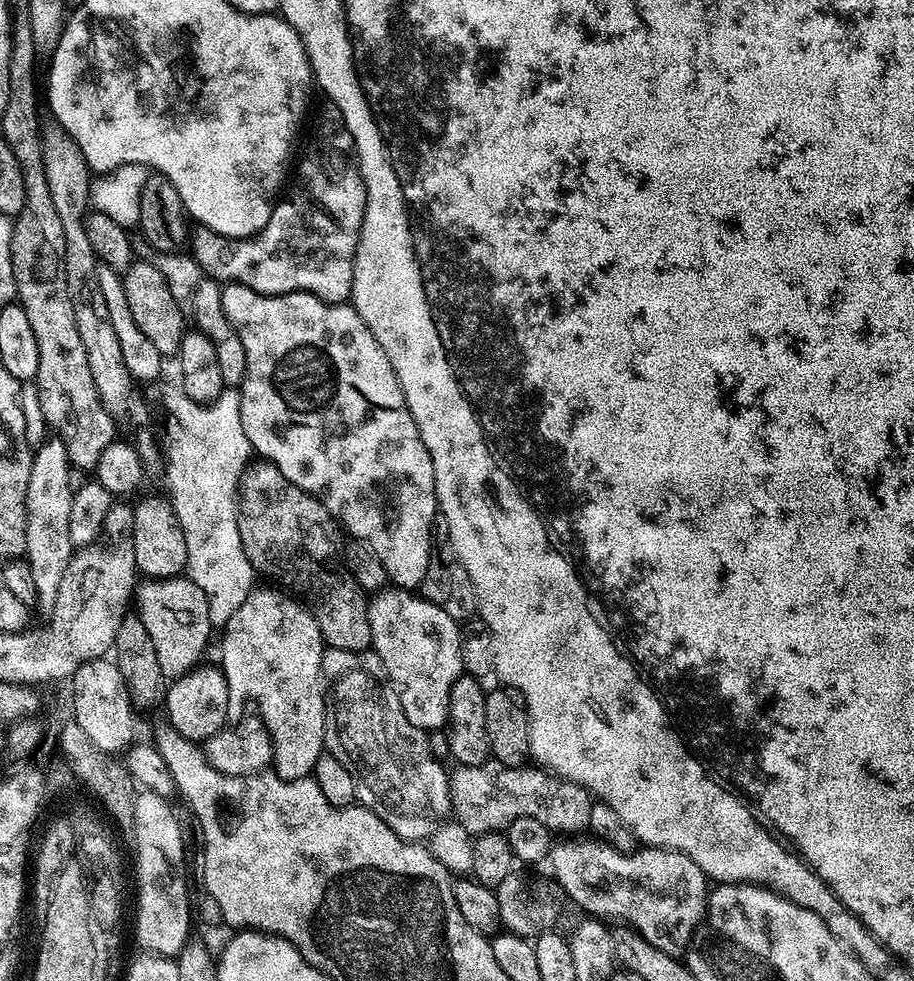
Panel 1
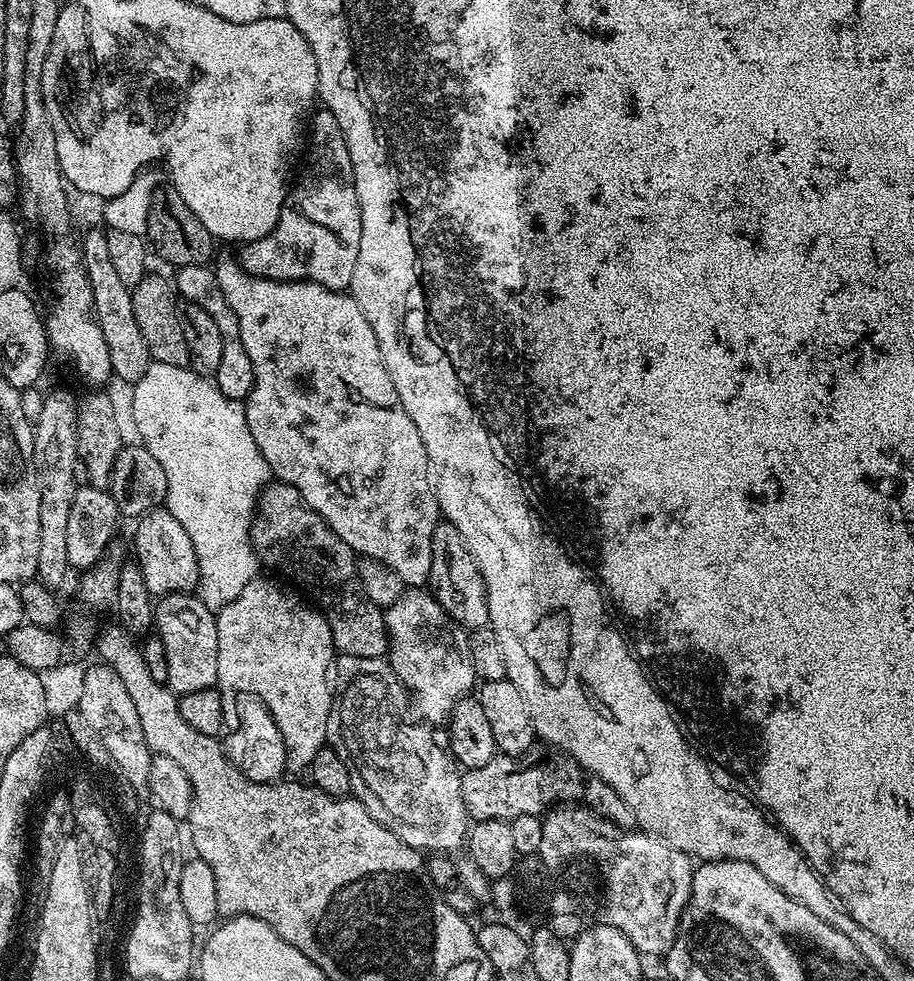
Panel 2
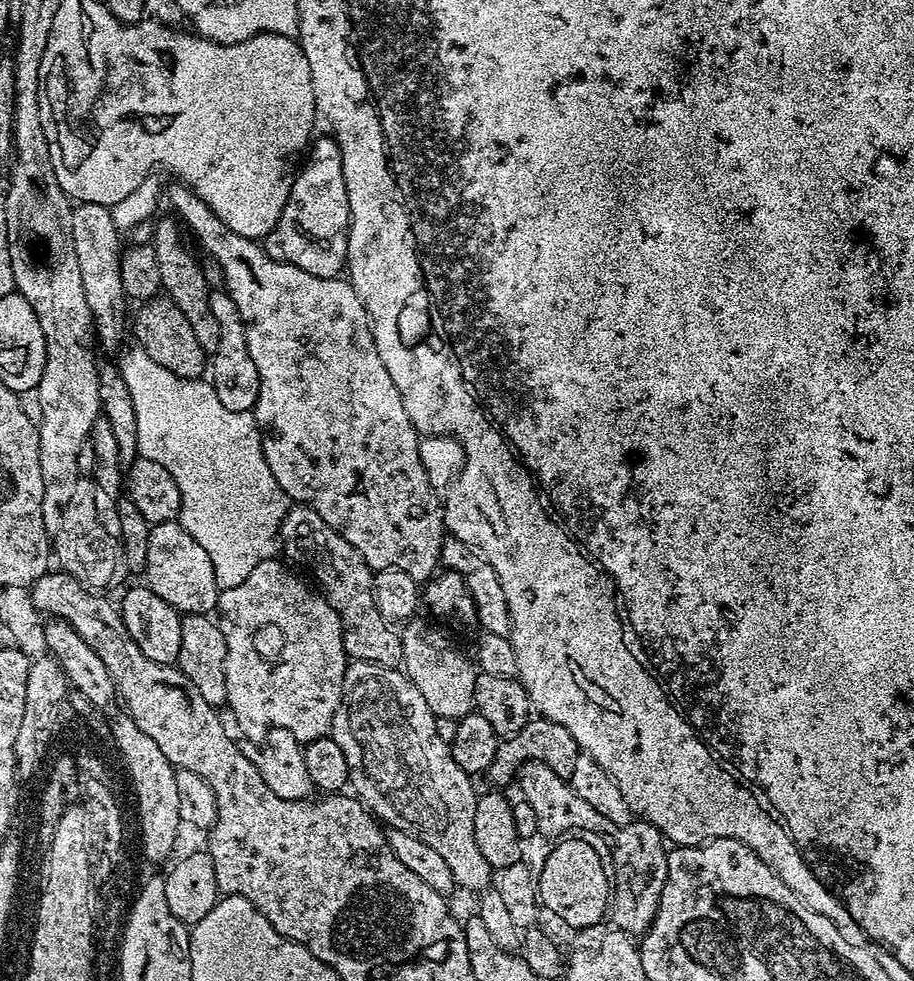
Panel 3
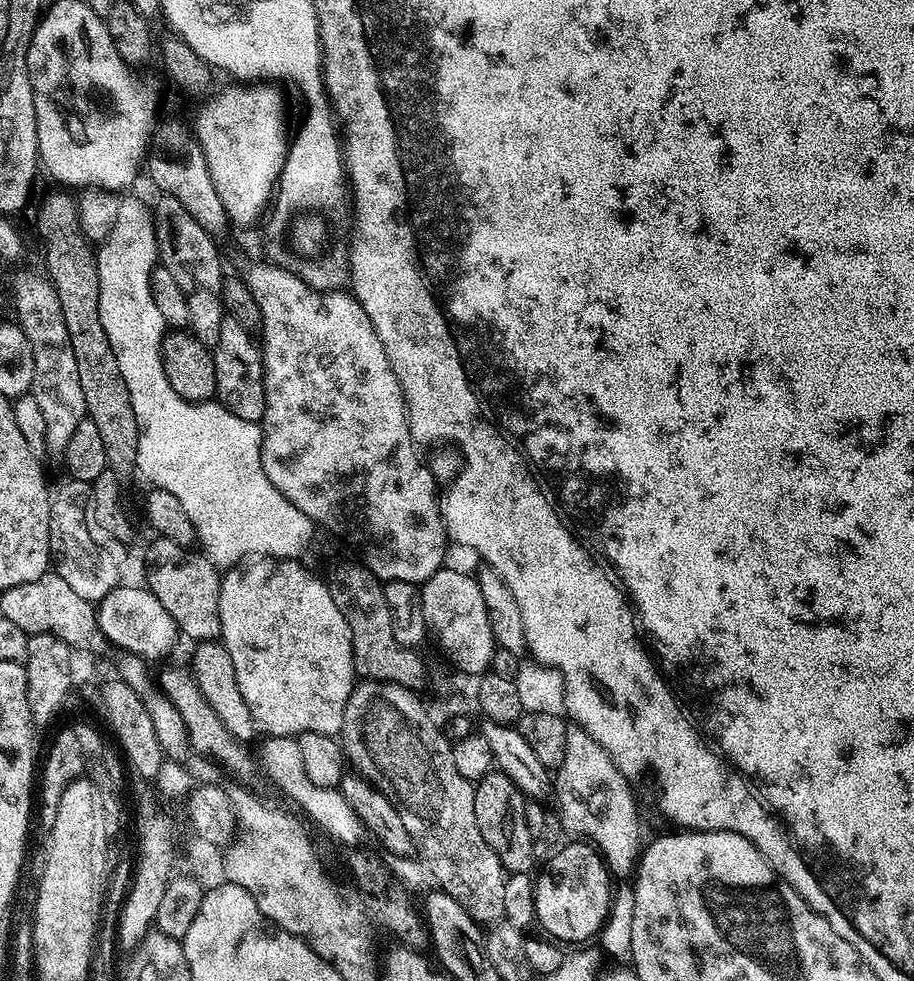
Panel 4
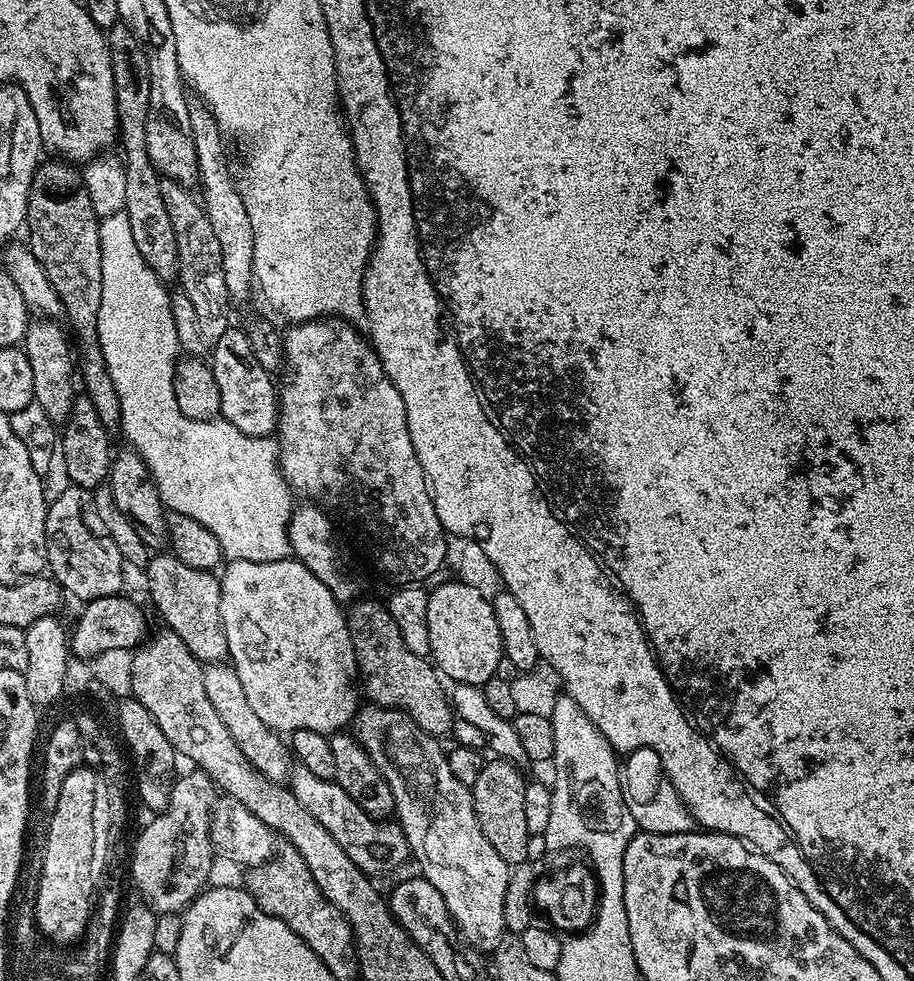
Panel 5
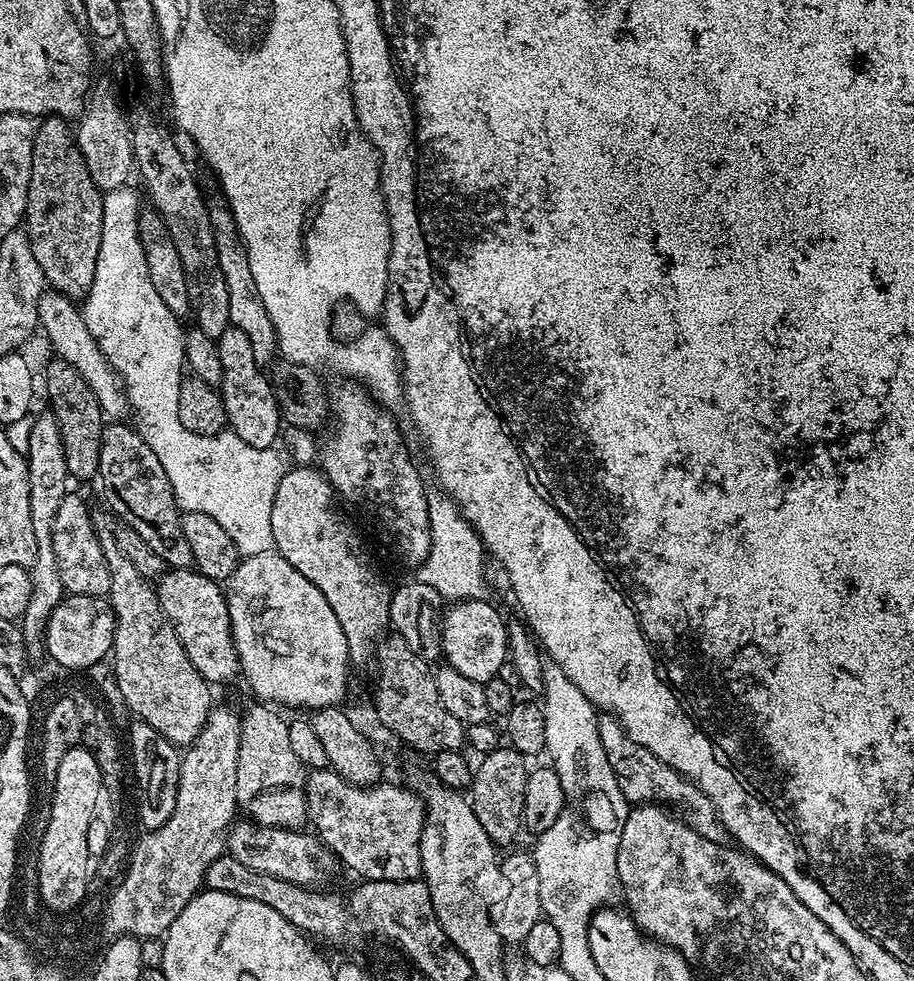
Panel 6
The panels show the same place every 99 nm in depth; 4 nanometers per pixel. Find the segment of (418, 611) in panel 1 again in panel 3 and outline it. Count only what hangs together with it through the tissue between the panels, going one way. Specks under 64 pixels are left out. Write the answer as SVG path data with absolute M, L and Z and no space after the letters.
M413 618L403 625L400 632L402 642L402 671L414 686L426 698L433 716L445 716L448 719L460 720L474 708L474 682L478 669L471 659L468 660L439 632L431 628L421 618Z

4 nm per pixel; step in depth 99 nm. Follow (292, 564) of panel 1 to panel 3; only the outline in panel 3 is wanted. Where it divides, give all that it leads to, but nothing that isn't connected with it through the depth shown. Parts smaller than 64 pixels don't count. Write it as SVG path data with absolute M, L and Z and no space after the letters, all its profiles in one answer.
M307 506L297 509L280 526L278 540L281 545L284 543L283 559L291 562L297 569L300 567L299 571L315 585L319 595L338 614L339 624L344 628L344 652L349 661L365 660L387 668L397 667L404 658L400 632L393 630L378 610L372 593L373 569L368 567L362 554L358 554L358 550L354 550L354 546L350 546L350 542L342 538L342 534L322 522L314 509Z

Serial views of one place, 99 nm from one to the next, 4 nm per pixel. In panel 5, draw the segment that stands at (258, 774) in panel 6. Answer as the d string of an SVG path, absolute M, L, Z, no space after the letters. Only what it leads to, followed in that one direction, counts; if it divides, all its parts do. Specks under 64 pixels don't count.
M208 662L204 664L204 681L206 682L206 694L210 697L210 703L214 710L218 710L218 718L226 722L226 730L238 742L242 754L253 764L257 770L263 772L270 780L279 781L280 775L291 773L294 757L289 745L282 741L281 733L275 732L258 714L250 707L250 701L242 691L242 682L238 682L238 674L231 663Z

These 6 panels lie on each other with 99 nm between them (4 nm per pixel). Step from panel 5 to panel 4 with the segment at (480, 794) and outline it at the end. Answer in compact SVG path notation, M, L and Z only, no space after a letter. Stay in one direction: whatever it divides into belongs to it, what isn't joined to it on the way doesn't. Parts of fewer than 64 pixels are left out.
M493 770L487 772L481 780L475 781L474 818L478 830L482 830L482 838L486 838L486 846L498 854L498 862L502 862L505 873L531 873L532 863L536 860L534 837L526 826L525 793L520 791L505 772Z

